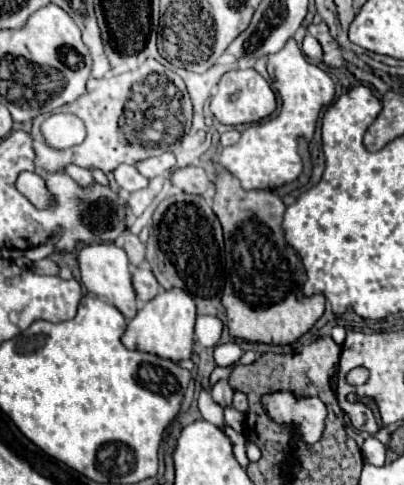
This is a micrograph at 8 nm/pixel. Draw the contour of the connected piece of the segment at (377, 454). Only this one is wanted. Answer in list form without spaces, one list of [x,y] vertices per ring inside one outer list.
[[[369,437],[369,439],[365,439],[365,443],[361,447],[361,455],[363,455],[365,463],[383,465],[385,463],[385,445],[379,443],[375,437]]]

